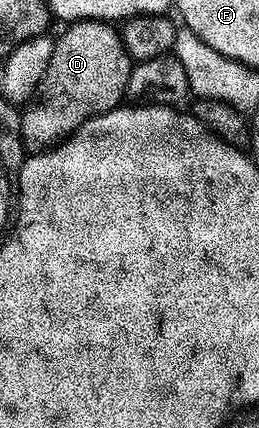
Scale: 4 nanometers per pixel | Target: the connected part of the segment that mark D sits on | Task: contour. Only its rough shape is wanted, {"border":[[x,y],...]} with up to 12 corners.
{"border":[[75,20],[21,109],[45,152],[123,103],[132,67],[109,23]]}

